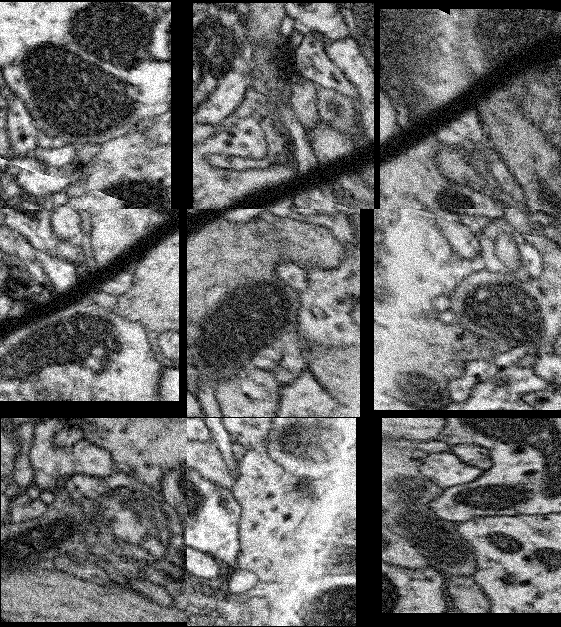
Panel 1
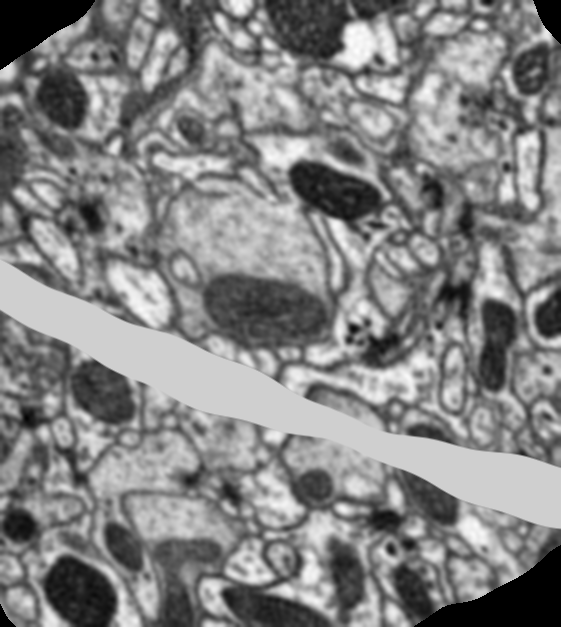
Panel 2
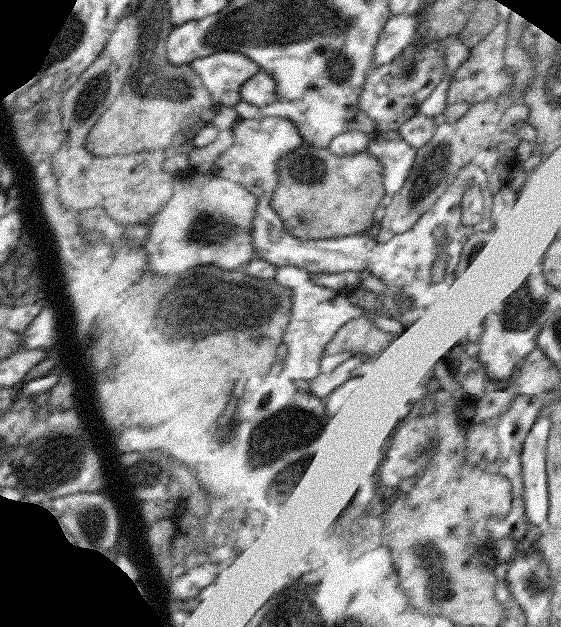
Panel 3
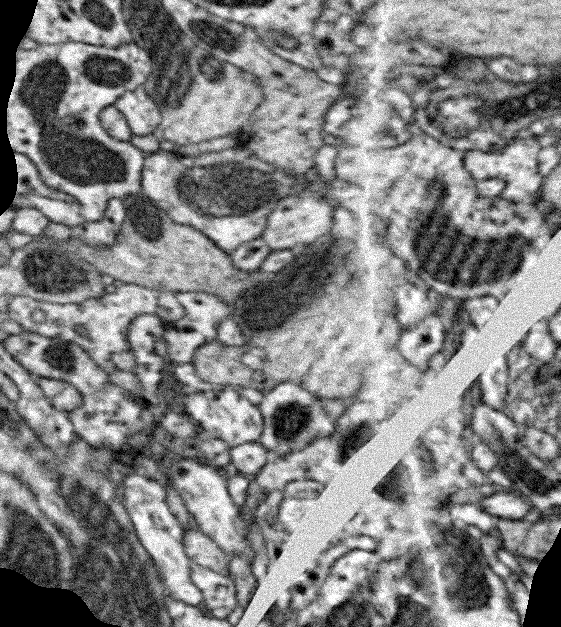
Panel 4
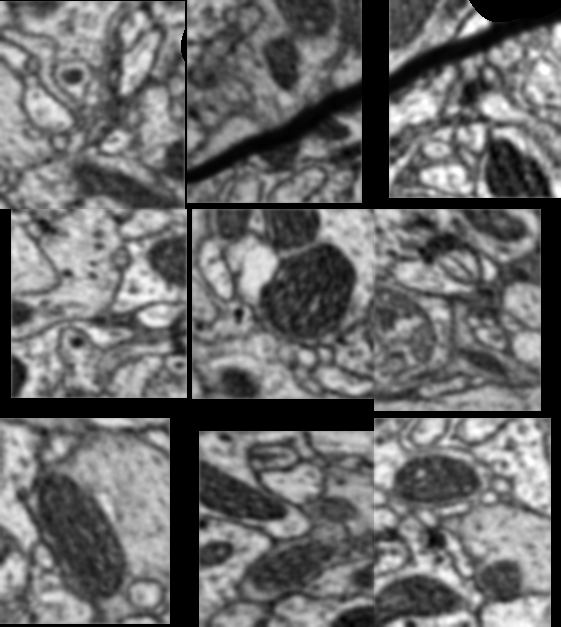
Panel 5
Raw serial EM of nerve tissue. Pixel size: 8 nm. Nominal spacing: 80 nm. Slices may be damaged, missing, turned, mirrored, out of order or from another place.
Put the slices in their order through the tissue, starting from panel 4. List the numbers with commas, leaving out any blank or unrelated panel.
4, 1, 5, 2, 3

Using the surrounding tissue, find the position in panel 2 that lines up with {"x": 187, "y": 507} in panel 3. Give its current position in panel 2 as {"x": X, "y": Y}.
{"x": 238, "y": 106}

